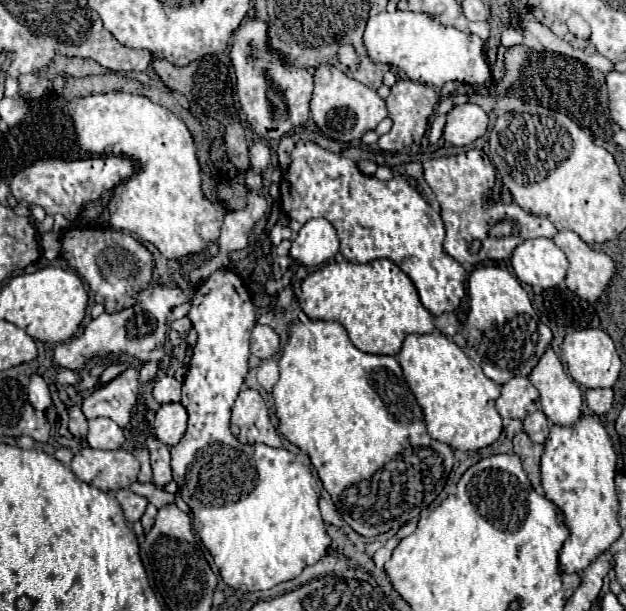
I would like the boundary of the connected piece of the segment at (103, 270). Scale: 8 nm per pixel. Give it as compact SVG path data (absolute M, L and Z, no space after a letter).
M70 228L62 236L60 256L88 282L95 302L102 304L106 308L106 312L118 312L126 306L132 306L136 292L144 290L150 284L152 272L154 272L152 254L128 232L114 232L114 230L110 232L110 230L98 230L98 228Z

